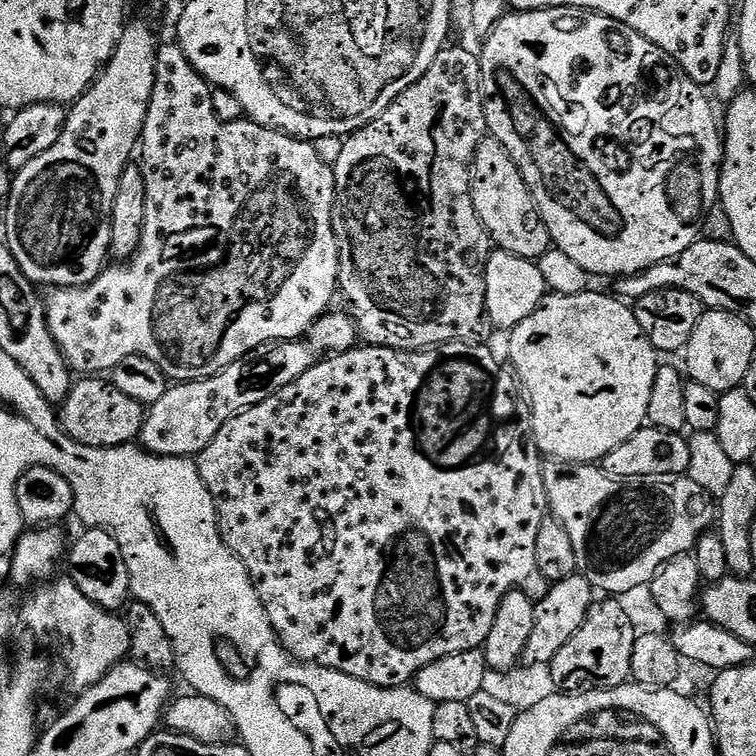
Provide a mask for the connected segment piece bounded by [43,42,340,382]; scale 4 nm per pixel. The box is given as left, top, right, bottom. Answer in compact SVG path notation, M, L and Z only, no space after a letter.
M161 43L156 49L152 101L146 110L146 122L138 145L139 165L146 178L146 226L142 230L142 242L138 250L131 260L119 266L105 267L100 276L94 278L94 282L85 284L83 288L53 287L49 291L52 293L43 297L52 337L58 342L68 365L80 374L108 374L118 366L118 362L141 356L150 358L150 362L161 368L169 381L201 380L221 372L226 366L241 360L247 352L254 352L264 344L301 339L311 329L312 323L333 307L332 299L338 296L340 251L332 225L336 197L333 165L318 158L313 141L301 140L298 136L279 132L277 128L255 124L247 118L238 122L222 122L218 114L214 114L212 85L202 74L198 74L179 43L171 43Z

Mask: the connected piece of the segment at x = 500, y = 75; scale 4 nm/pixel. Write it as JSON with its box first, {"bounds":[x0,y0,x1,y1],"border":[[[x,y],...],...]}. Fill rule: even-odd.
{"bounds":[478,8,724,278],"border":[[[586,8],[509,11],[496,23],[490,35],[483,37],[482,44],[484,49],[479,49],[478,55],[486,122],[491,139],[502,142],[510,158],[514,158],[514,166],[518,166],[526,186],[536,199],[536,209],[540,212],[554,247],[562,250],[562,254],[567,254],[572,261],[578,262],[578,266],[582,266],[582,270],[586,270],[589,276],[623,278],[645,272],[658,262],[666,262],[701,239],[706,214],[717,207],[720,199],[720,170],[724,162],[722,128],[718,116],[716,120],[709,93],[694,83],[685,72],[665,62],[663,50],[654,46],[654,42],[642,38],[642,34],[630,26],[600,12],[589,12]]]}

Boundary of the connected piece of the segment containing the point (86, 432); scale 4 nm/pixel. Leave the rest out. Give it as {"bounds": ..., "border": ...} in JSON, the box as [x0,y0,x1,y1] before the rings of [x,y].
{"bounds":[58,378,145,448],"border":[[[104,378],[77,379],[73,383],[70,394],[58,408],[58,419],[64,432],[70,438],[74,438],[74,442],[82,442],[82,446],[94,446],[95,448],[117,448],[123,444],[139,441],[145,415],[145,405],[134,402],[134,398],[122,394],[122,390],[118,390]]]}

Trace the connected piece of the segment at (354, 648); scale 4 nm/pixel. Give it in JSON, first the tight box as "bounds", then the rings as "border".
{"bounds":[198,340,550,688],"border":[[[452,340],[449,344],[438,344],[435,348],[419,348],[417,352],[403,352],[393,348],[377,348],[375,346],[350,348],[346,352],[337,352],[327,358],[317,359],[316,365],[310,370],[306,370],[306,374],[302,374],[302,378],[294,378],[294,382],[290,382],[290,386],[282,386],[282,390],[278,390],[278,394],[270,394],[270,398],[266,398],[266,402],[258,402],[258,406],[231,416],[226,422],[226,426],[222,426],[222,430],[218,430],[218,434],[214,434],[210,446],[206,446],[206,450],[200,452],[198,471],[206,490],[210,490],[210,498],[216,507],[216,520],[220,524],[222,538],[228,549],[242,562],[242,566],[246,566],[252,579],[252,585],[258,590],[258,598],[270,618],[270,626],[274,626],[277,640],[292,655],[292,659],[300,660],[304,664],[316,664],[319,668],[338,670],[342,674],[365,680],[367,684],[373,684],[379,688],[402,688],[409,682],[415,681],[418,670],[422,670],[422,666],[430,666],[430,662],[434,662],[438,658],[446,658],[450,654],[462,654],[475,648],[483,649],[490,629],[494,626],[494,614],[498,614],[498,606],[502,602],[502,598],[506,598],[506,594],[519,590],[525,592],[534,602],[541,600],[546,595],[550,582],[538,570],[538,558],[534,558],[534,546],[538,543],[538,530],[550,512],[544,485],[545,461],[532,436],[532,406],[526,399],[526,393],[520,381],[516,379],[515,371],[503,359],[501,360],[484,345],[484,342],[466,340]]]}

